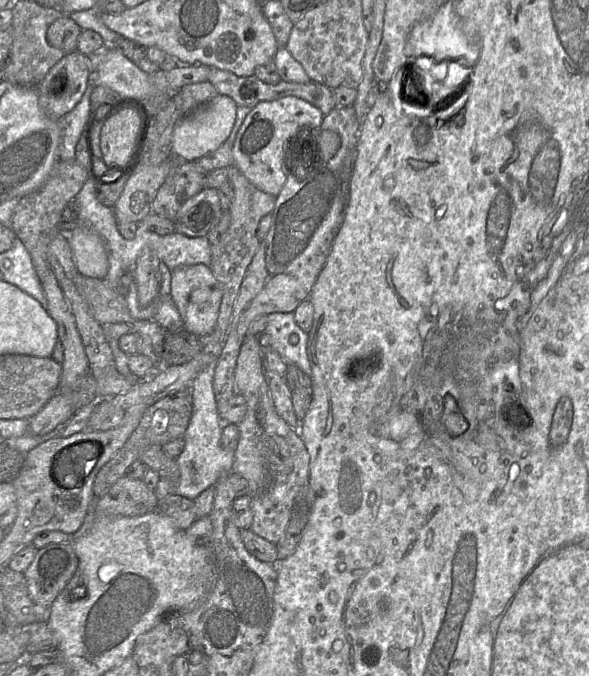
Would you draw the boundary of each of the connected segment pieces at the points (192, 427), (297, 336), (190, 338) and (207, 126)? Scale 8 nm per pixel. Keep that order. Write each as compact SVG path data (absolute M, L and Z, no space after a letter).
M217 361L204 368L191 383L193 406L192 417L184 435L185 448L177 458L180 480L174 493L195 500L204 490L233 472L234 452L225 449L221 443L224 422L216 406L214 392L214 373Z
M274 312L267 316L264 334L269 337L269 346L286 364L296 365L311 377L307 352L308 333L295 322L293 312Z
M185 327L164 330L163 351L159 360L166 366L179 366L191 361L203 348L203 341Z
M217 95L206 104L182 116L172 134L172 157L196 161L217 150L229 137L235 123L238 105L227 95Z

